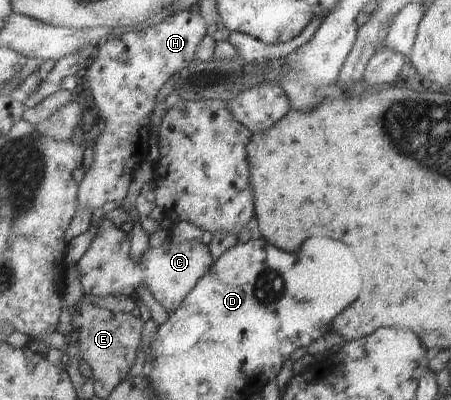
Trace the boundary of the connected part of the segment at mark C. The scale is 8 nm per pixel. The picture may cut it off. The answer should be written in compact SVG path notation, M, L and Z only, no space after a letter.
M105 220L99 223L96 236L77 262L84 295L127 295L135 299L136 289L144 283L156 301L168 313L173 313L213 266L208 244L200 243L199 239L179 242L177 235L169 231L166 241L159 247L148 248L140 263L130 257L130 239L126 228L118 228L114 223Z

